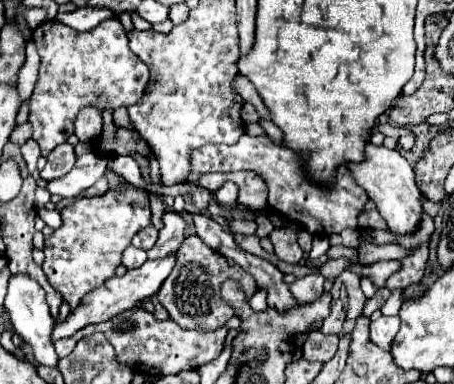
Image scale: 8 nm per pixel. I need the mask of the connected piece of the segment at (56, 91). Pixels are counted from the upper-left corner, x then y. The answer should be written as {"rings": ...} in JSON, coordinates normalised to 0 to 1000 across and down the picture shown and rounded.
{"rings":[[[256,44],[185,86],[123,49],[97,55],[70,81],[70,102],[88,143],[88,180],[62,273],[62,320],[70,326],[70,362],[88,378],[97,409],[163,346],[163,310],[181,279],[207,273],[220,289],[251,289],[264,273],[286,279],[308,263],[326,221],[330,185],[322,164],[286,133],[278,81]]]}

